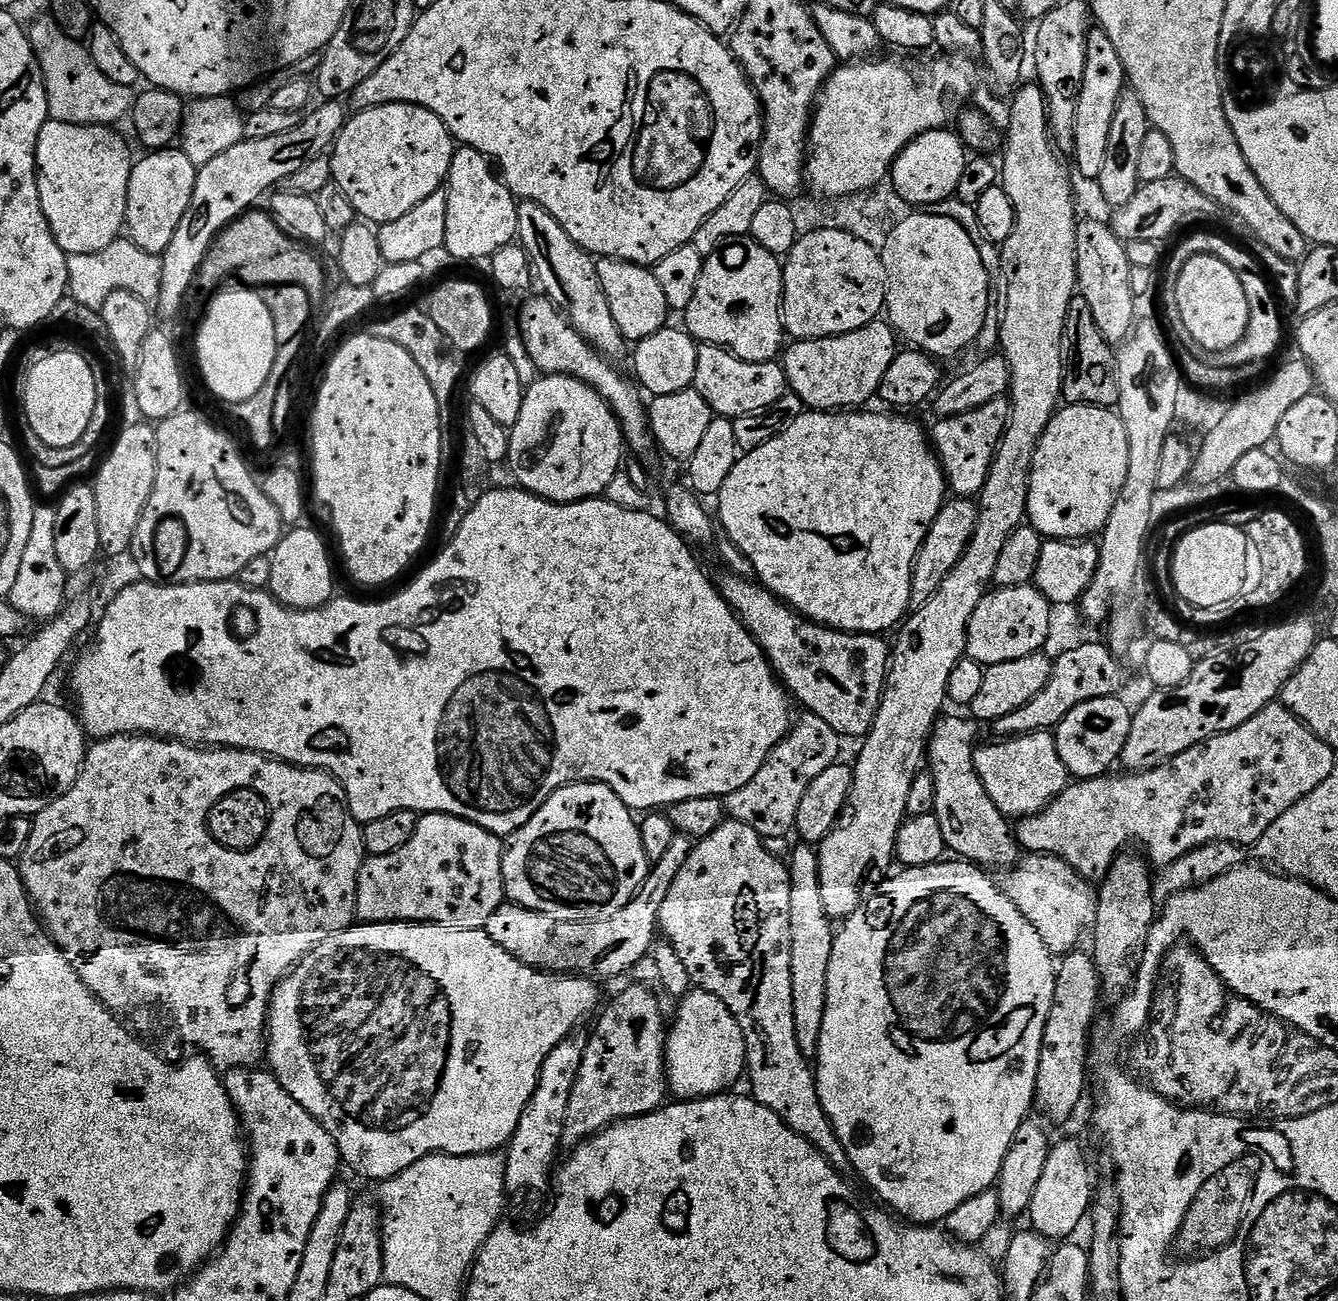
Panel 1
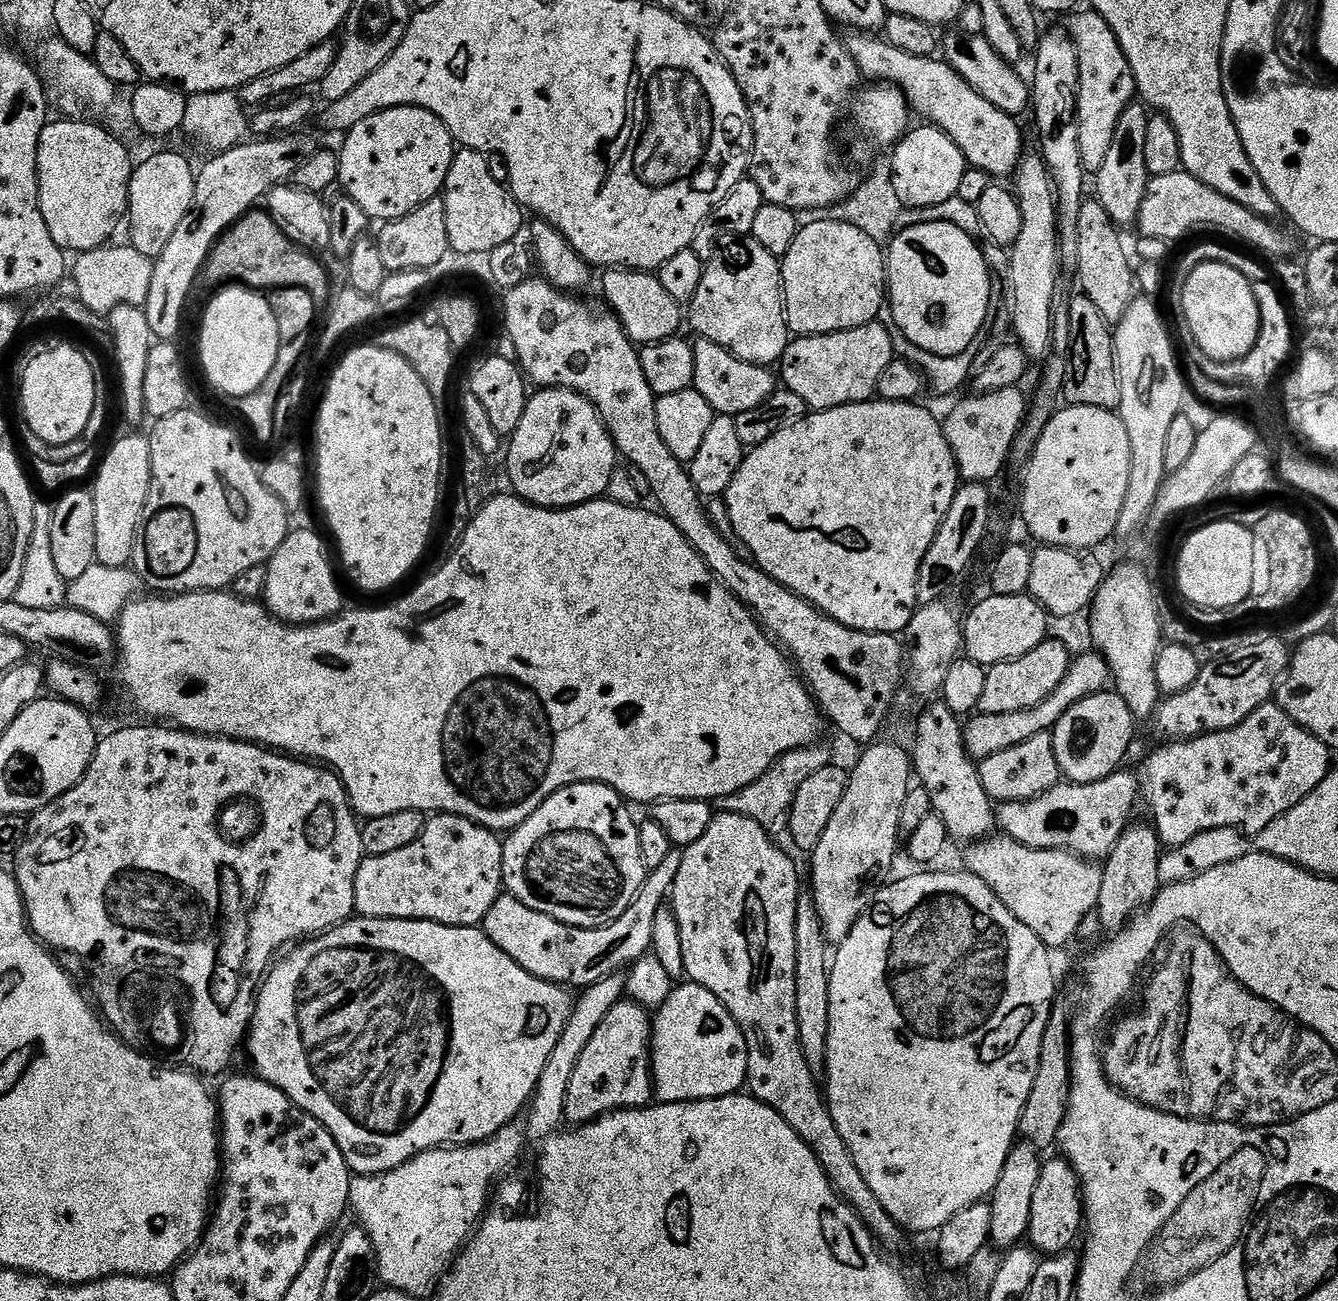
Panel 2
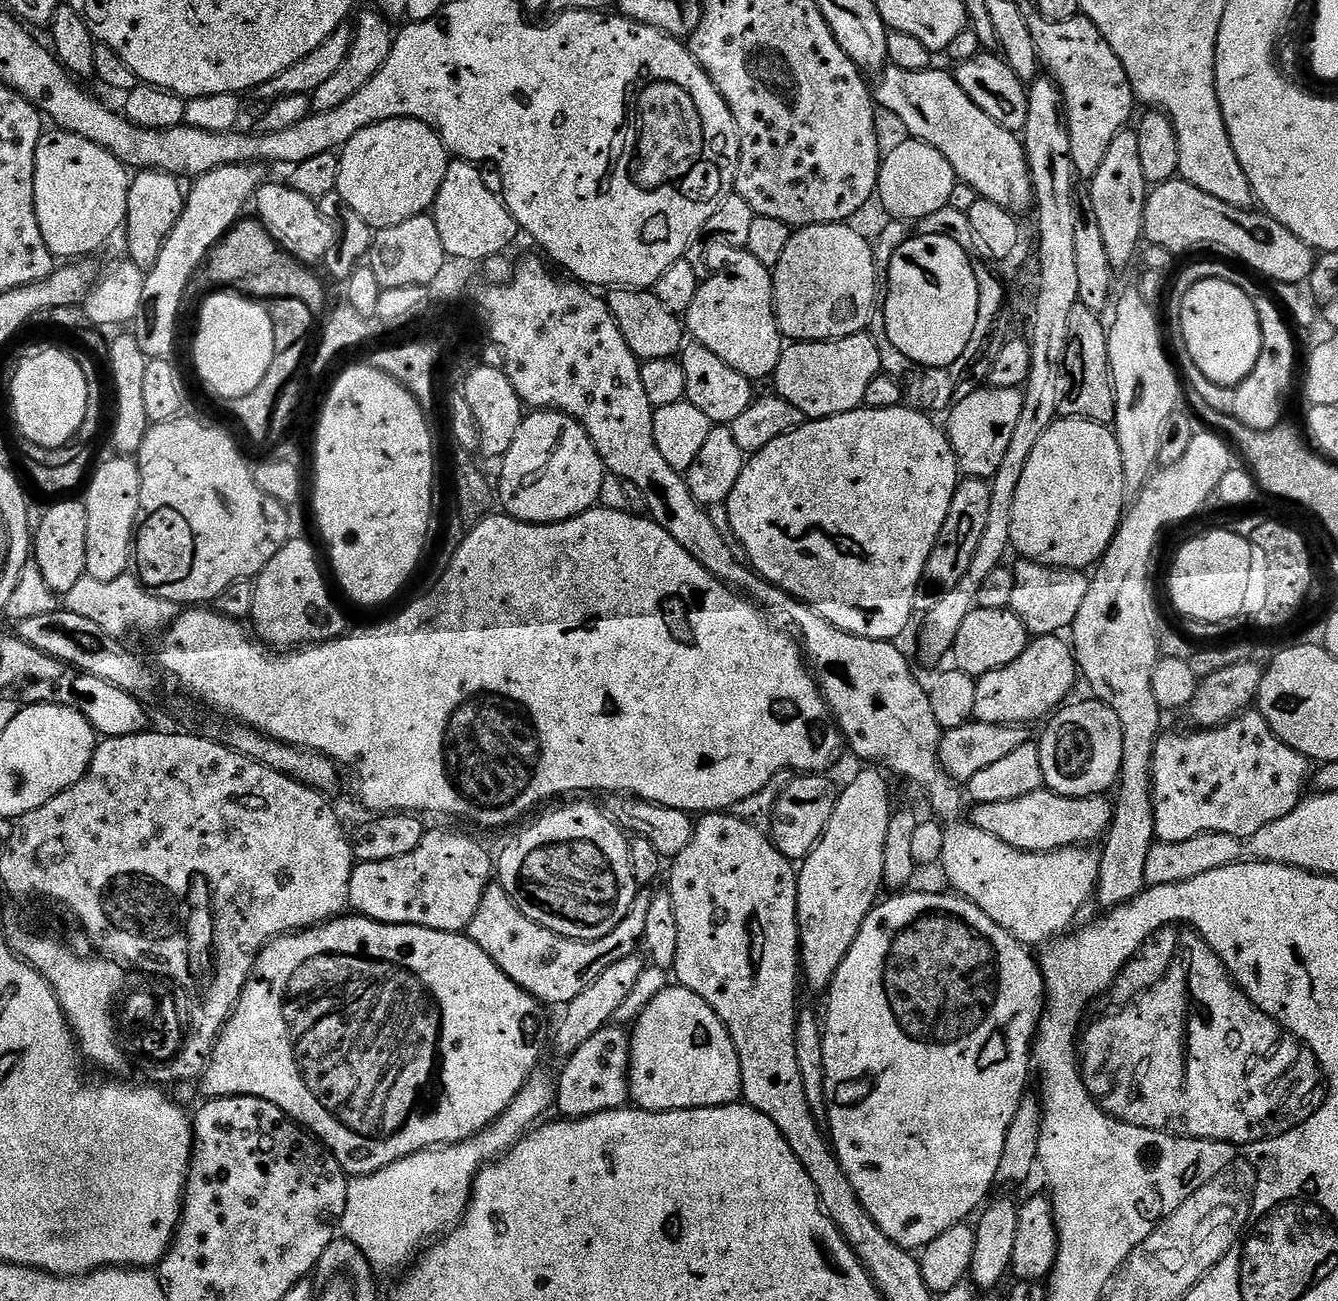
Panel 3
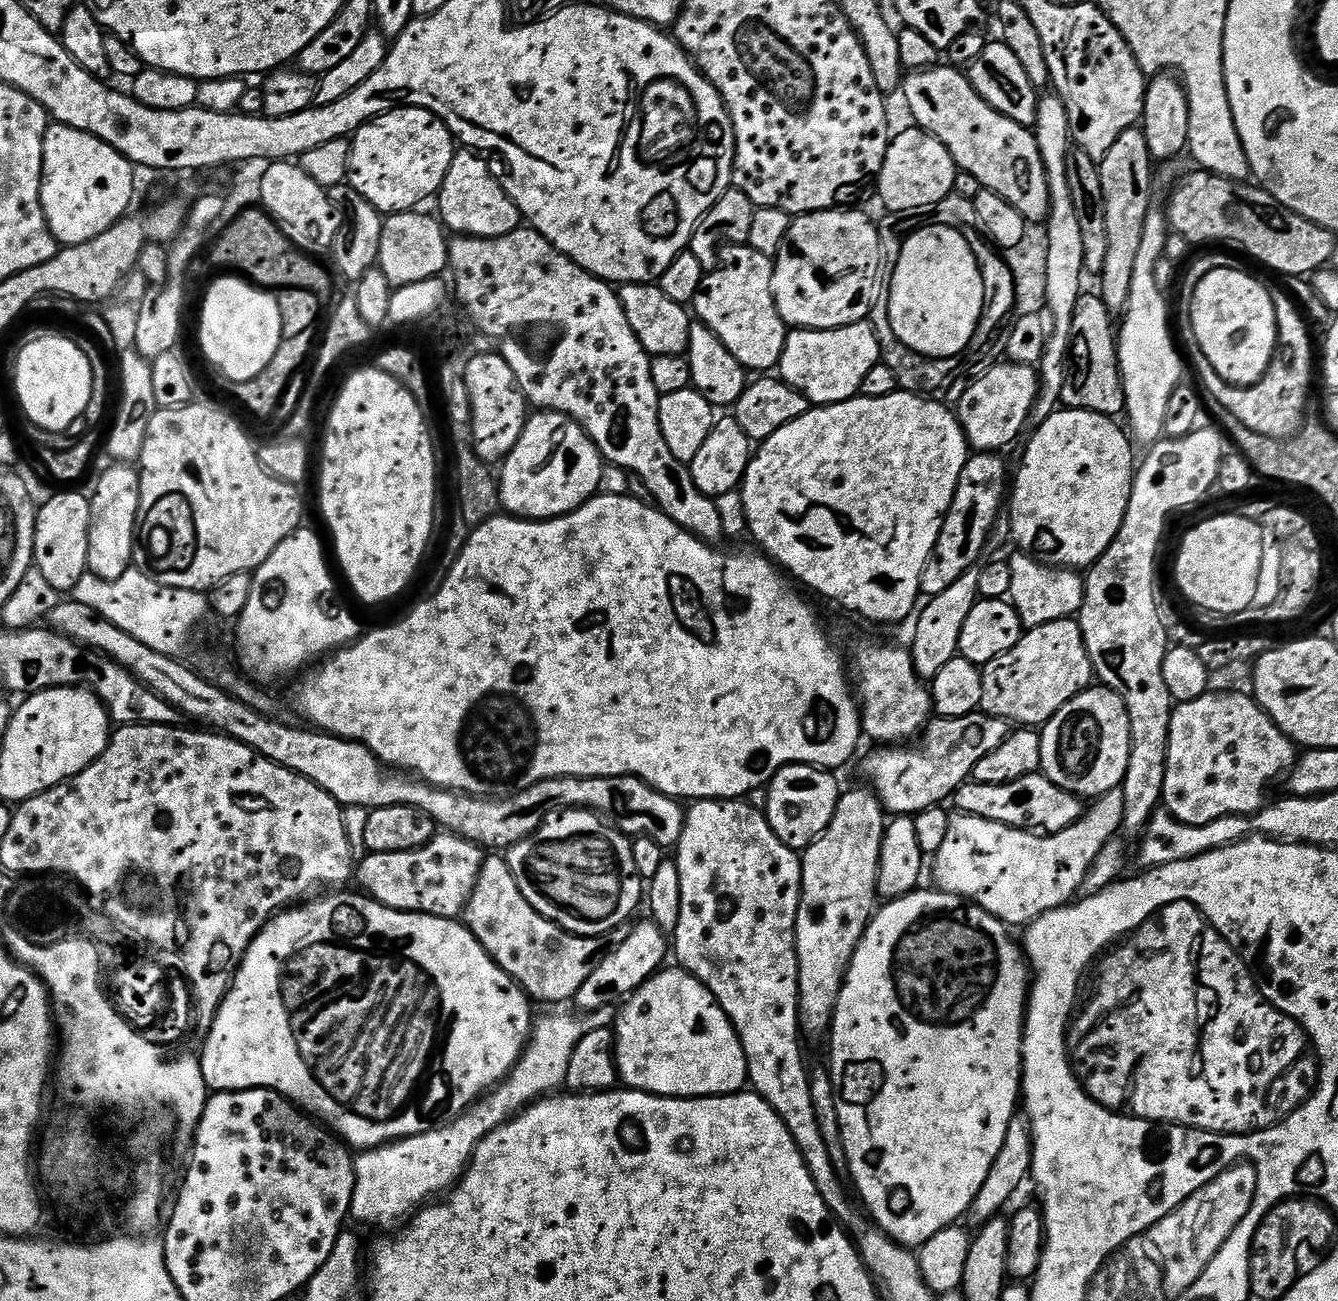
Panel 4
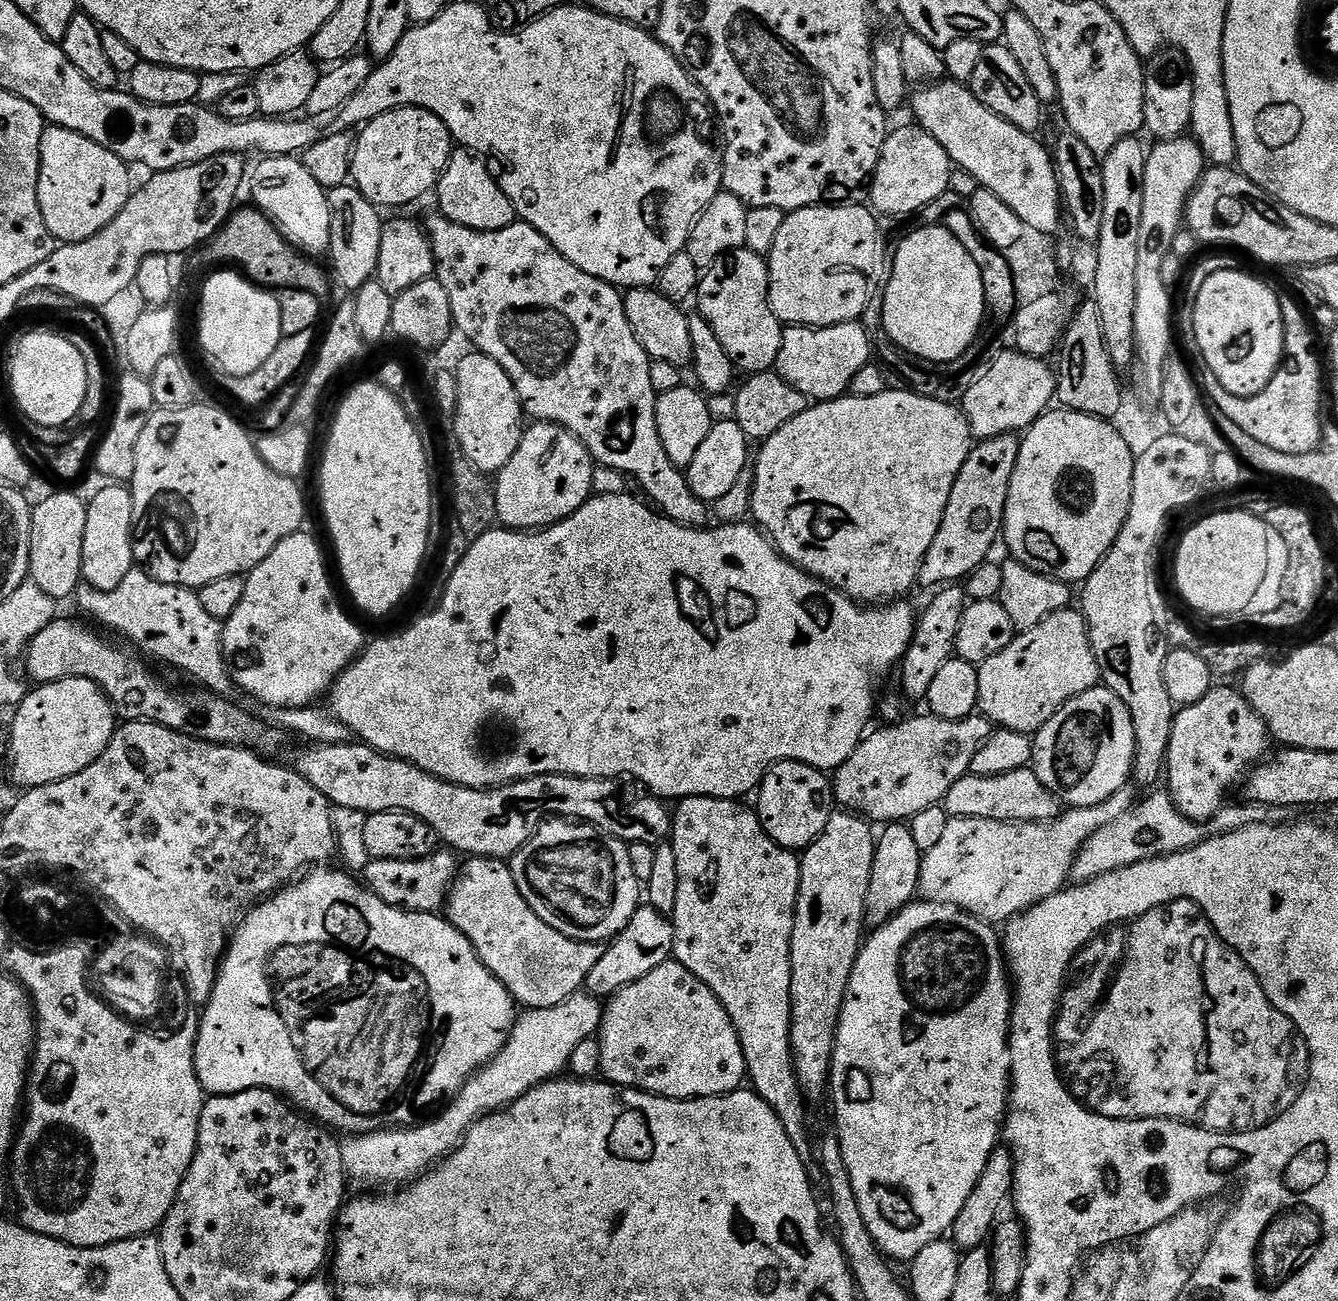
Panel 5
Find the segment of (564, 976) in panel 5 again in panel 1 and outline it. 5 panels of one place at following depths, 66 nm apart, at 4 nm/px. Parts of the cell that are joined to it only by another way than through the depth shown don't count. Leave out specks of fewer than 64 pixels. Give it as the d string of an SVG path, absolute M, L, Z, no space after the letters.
M677 834L666 849L666 854L662 854L662 858L649 867L644 885L636 892L636 896L610 918L589 924L575 924L505 902L490 918L486 929L488 937L498 942L498 946L502 946L502 950L506 950L514 959L521 960L539 972L575 974L593 982L620 976L653 951L658 940L662 902L666 902L666 894L670 894L670 886L674 886L678 870L686 866L686 858L690 858L693 847L691 836Z

